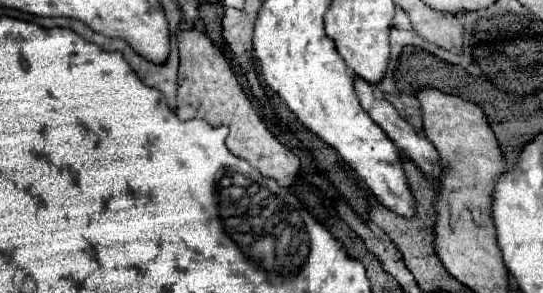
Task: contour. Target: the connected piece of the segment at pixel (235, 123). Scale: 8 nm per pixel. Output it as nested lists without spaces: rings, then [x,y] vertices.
[[[179,28],[177,30],[177,48],[179,48],[179,88],[177,88],[177,118],[179,120],[205,120],[211,126],[229,128],[229,150],[247,160],[263,176],[273,178],[279,186],[289,186],[299,172],[299,158],[267,130],[263,120],[257,116],[257,110],[249,102],[247,94],[241,90],[237,78],[233,76],[223,54],[213,46],[205,32]]]

